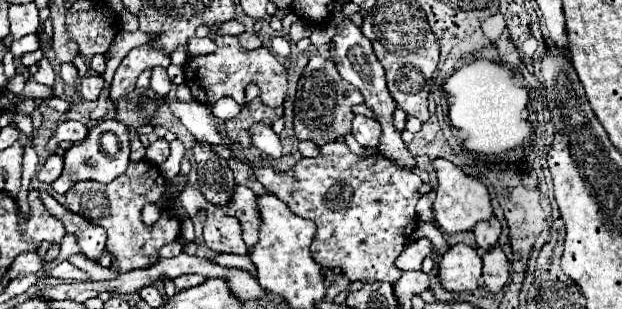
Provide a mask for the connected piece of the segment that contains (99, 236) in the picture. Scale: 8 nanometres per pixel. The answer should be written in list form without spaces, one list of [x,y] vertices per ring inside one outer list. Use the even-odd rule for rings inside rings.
[[[42,196],[42,202],[46,204],[48,212],[54,214],[54,216],[58,216],[58,218],[64,222],[66,230],[76,236],[80,248],[84,250],[84,254],[86,254],[90,260],[102,256],[104,244],[106,244],[106,230],[104,230],[104,228],[100,228],[100,226],[88,222],[86,218],[76,216],[74,212],[66,210],[66,208],[60,206],[58,202],[54,202],[52,196]]]

